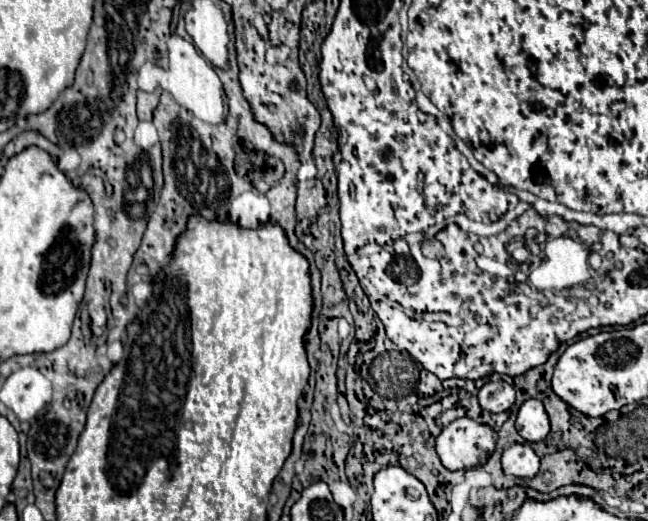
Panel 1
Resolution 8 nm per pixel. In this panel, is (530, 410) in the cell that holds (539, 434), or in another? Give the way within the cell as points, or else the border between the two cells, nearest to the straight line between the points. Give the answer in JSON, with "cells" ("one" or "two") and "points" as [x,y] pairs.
{"cells":"one","points":[[530,423]]}

